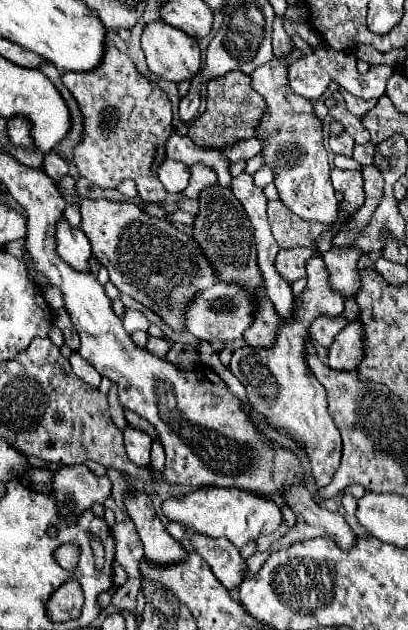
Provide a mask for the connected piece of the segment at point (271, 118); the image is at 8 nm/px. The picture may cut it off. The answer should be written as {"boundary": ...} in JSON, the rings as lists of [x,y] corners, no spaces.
{"boundary":[[[271,59],[263,67],[251,73],[253,89],[267,101],[267,113],[259,129],[259,139],[265,139],[263,155],[265,165],[275,169],[275,187],[279,189],[281,201],[307,223],[335,225],[341,221],[339,201],[331,185],[331,167],[327,163],[327,151],[323,147],[321,121],[313,115],[311,101],[295,97],[287,81],[287,67],[279,59]]]}

